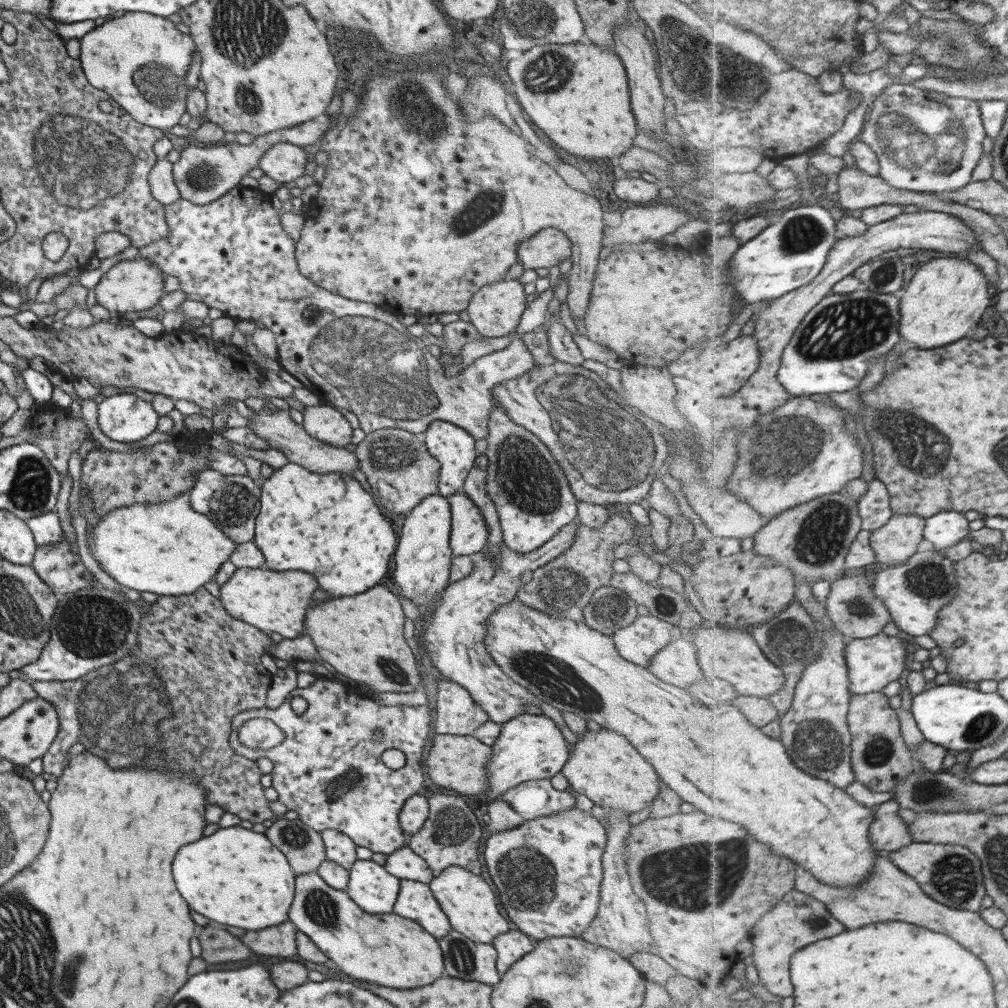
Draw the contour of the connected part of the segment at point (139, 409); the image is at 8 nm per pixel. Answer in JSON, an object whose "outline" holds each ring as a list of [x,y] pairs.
{"outline":[[[129,393],[104,398],[97,405],[97,426],[113,442],[137,442],[155,430],[157,413],[146,402]]]}

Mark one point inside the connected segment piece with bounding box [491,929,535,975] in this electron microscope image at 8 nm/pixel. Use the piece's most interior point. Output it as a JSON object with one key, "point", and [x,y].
{"point":[510,946]}

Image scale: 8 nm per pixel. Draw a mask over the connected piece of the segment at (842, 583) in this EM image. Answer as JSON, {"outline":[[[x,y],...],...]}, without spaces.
{"outline":[[[868,572],[863,576],[853,576],[847,573],[831,586],[831,592],[825,601],[827,616],[848,640],[877,636],[883,632],[887,624],[892,622],[889,610],[874,594],[873,580],[874,577]]]}

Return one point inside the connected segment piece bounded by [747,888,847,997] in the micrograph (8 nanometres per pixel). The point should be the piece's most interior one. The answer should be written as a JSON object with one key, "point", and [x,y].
{"point":[798,920]}

